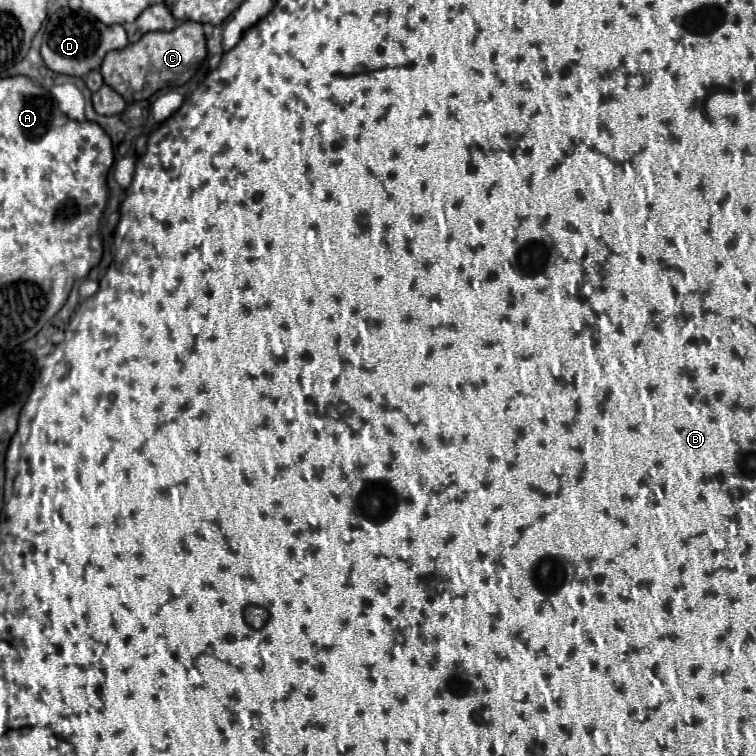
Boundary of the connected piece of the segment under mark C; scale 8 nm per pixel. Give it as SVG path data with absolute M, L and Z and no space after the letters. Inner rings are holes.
M181 22L175 26L171 32L147 32L141 36L139 42L125 46L123 50L113 50L105 56L105 62L101 66L101 76L107 86L111 86L115 92L119 92L127 102L135 100L147 100L155 92L169 88L169 86L183 86L197 70L197 66L205 58L205 36L203 36L203 26L199 22Z

